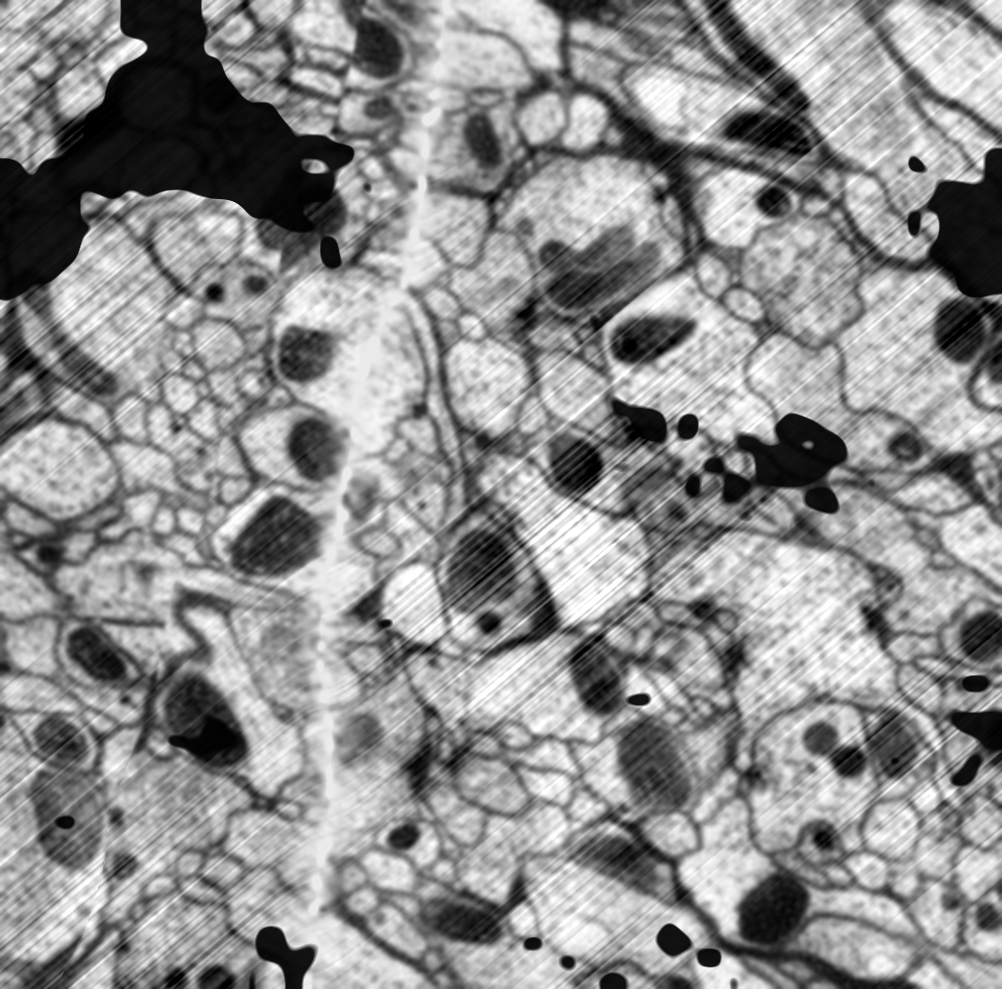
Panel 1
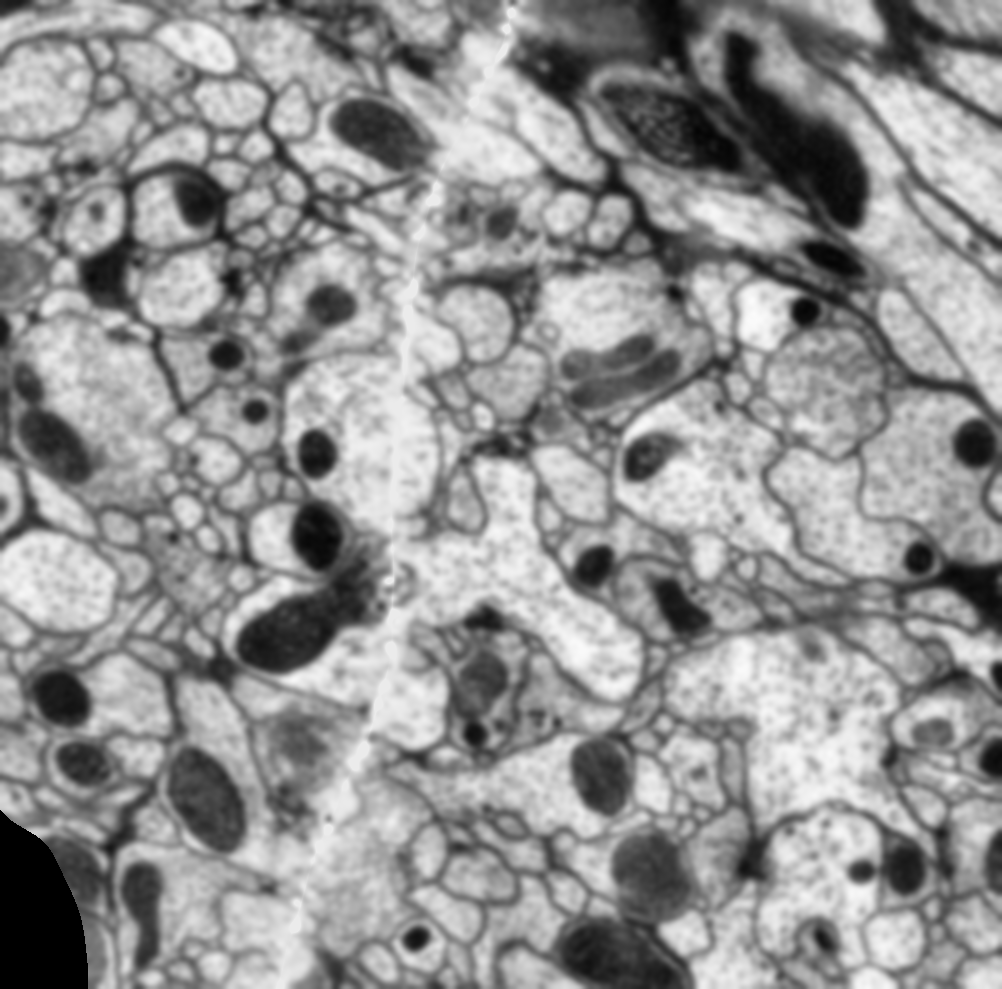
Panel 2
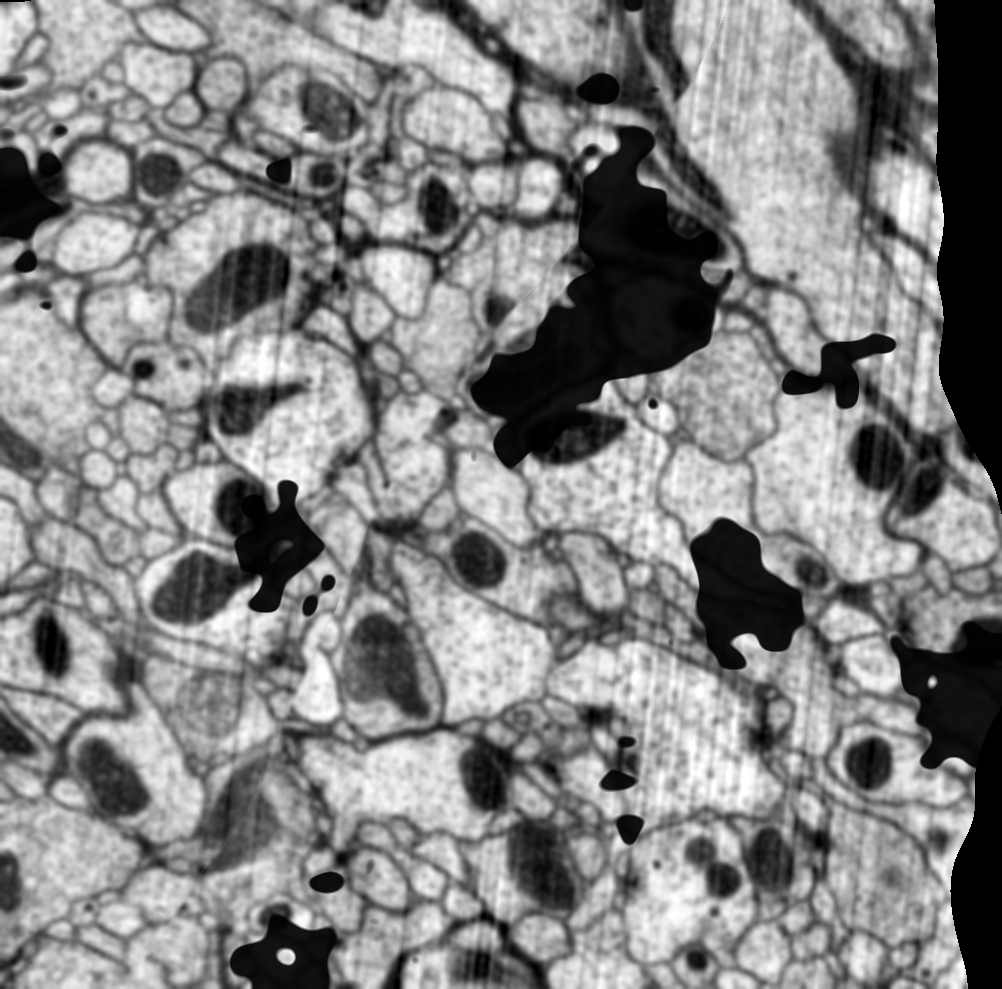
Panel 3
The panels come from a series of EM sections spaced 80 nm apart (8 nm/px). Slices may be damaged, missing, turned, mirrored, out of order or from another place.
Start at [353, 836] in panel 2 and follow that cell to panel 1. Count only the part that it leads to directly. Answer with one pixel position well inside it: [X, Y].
[356, 768]

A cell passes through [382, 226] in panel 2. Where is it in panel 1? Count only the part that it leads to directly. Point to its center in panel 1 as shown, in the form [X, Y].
[310, 81]

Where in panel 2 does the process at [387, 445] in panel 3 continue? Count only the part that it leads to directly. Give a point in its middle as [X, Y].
[329, 639]

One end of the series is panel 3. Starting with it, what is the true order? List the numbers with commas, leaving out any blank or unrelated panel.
3, 1, 2

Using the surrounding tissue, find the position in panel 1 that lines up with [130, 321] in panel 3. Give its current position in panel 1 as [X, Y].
[201, 245]

